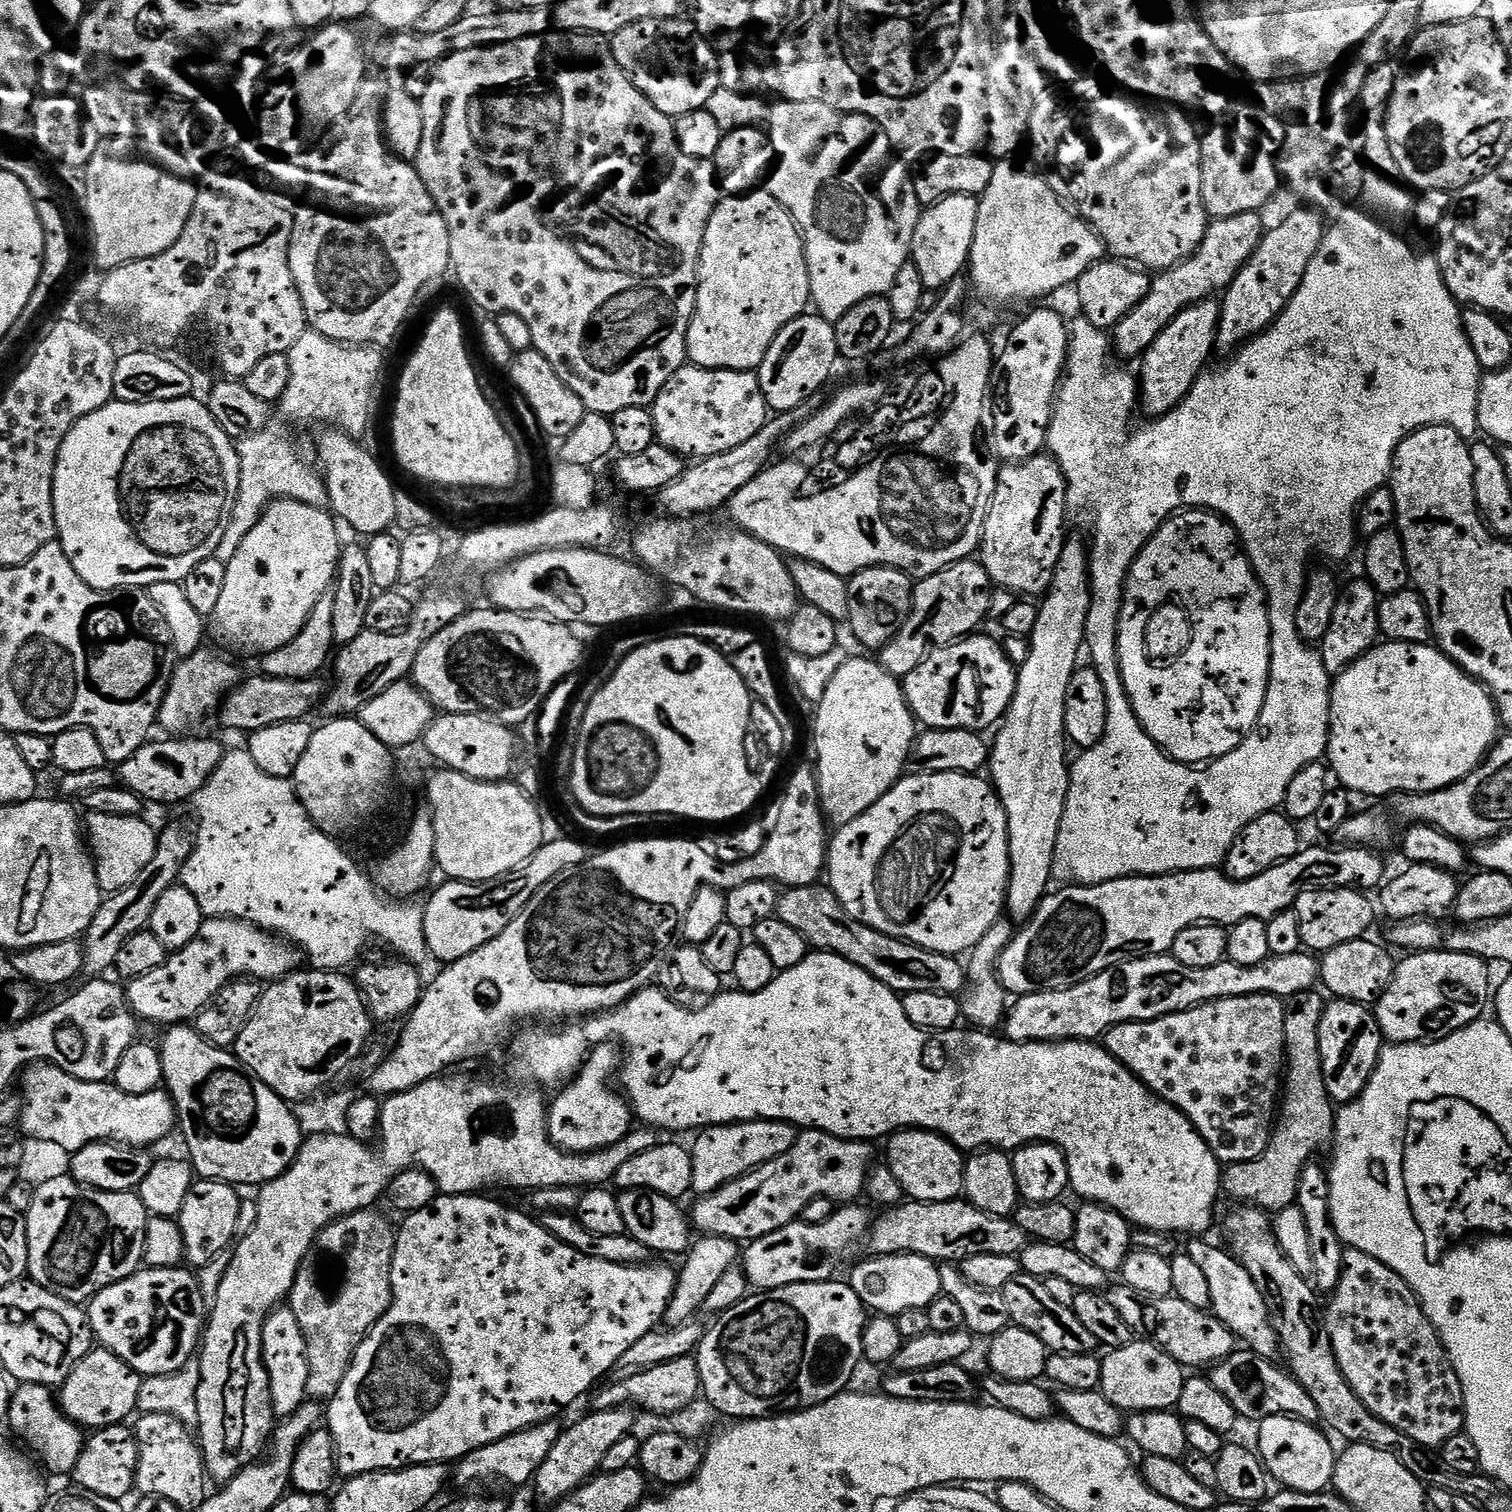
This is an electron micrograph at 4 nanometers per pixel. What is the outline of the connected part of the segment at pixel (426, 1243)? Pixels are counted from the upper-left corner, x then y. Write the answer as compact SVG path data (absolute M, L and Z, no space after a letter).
M440 1194L424 1209L407 1213L402 1219L404 1221L398 1224L392 1259L392 1304L358 1346L350 1370L346 1378L342 1378L342 1386L338 1386L326 1404L326 1427L336 1447L336 1470L341 1477L390 1472L394 1468L411 1468L413 1464L459 1462L466 1454L490 1446L490 1442L498 1442L531 1424L555 1421L563 1408L570 1407L579 1396L587 1397L597 1387L596 1380L603 1381L603 1376L619 1365L622 1354L626 1354L638 1338L646 1338L646 1334L663 1321L676 1288L678 1272L675 1267L672 1269L668 1264L660 1264L652 1268L648 1264L602 1262L602 1258L578 1254L578 1250L558 1242L539 1219L531 1220L526 1213L515 1212L486 1197L484 1194Z

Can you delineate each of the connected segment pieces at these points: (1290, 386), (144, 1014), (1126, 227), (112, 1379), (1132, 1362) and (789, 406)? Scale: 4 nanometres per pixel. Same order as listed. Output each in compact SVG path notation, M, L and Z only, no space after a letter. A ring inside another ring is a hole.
M1348 206L1343 209L1344 212L1336 220L1336 225L1329 227L1324 233L1318 254L1314 254L1314 262L1310 262L1310 270L1306 270L1306 278L1302 278L1302 286L1298 286L1298 290L1294 294L1294 298L1290 298L1290 302L1282 310L1282 314L1276 317L1273 324L1268 327L1260 335L1249 340L1246 344L1241 344L1235 352L1231 353L1230 358L1224 364L1224 368L1209 367L1207 370L1201 372L1198 379L1194 382L1194 386L1190 390L1187 398L1179 404L1172 412L1167 412L1165 416L1158 416L1149 419L1148 424L1141 426L1137 432L1128 432L1128 427L1132 424L1132 411L1137 411L1138 408L1138 380L1135 375L1132 376L1128 372L1111 372L1108 369L1108 352L1110 356L1110 340L1101 329L1093 327L1088 320L1077 318L1076 321L1071 321L1070 324L1070 339L1068 342L1068 360L1066 363L1066 375L1061 379L1059 389L1056 393L1056 403L1052 410L1052 420L1048 424L1048 443L1046 445L1047 451L1050 453L1053 460L1058 462L1058 466L1064 475L1064 483L1066 485L1066 504L1069 509L1072 508L1089 508L1092 511L1092 516L1096 521L1092 524L1092 544L1090 540L1090 579L1092 581L1092 605L1090 606L1090 614L1086 618L1086 630L1084 631L1084 643L1086 645L1086 656L1090 659L1091 667L1096 669L1098 678L1102 678L1102 690L1106 690L1106 734L1102 734L1102 738L1093 748L1083 749L1079 753L1080 757L1077 760L1073 759L1070 764L1070 775L1068 777L1068 797L1066 798L1066 806L1062 814L1062 826L1058 830L1058 842L1054 850L1054 862L1052 863L1052 879L1064 886L1087 886L1090 884L1105 884L1111 880L1121 880L1123 876L1169 876L1171 872L1200 872L1203 868L1219 869L1224 863L1226 854L1230 850L1230 846L1234 846L1234 838L1238 838L1238 834L1250 822L1254 822L1254 818L1258 818L1267 812L1277 811L1283 805L1286 798L1286 786L1290 786L1291 779L1294 774L1298 774L1298 770L1302 770L1302 766L1310 766L1325 759L1328 751L1328 710L1327 707L1320 706L1320 708L1296 708L1296 688L1324 688L1327 689L1330 684L1330 677L1326 666L1322 662L1319 651L1315 647L1304 643L1304 640L1298 634L1296 629L1296 611L1298 610L1298 602L1304 593L1304 581L1310 571L1310 563L1308 559L1317 552L1320 556L1325 556L1328 560L1344 560L1352 552L1352 547L1355 546L1356 540L1358 544L1358 513L1364 503L1364 499L1368 497L1374 490L1385 487L1389 483L1392 475L1392 456L1398 450L1398 446L1411 434L1420 428L1429 428L1430 426L1446 426L1450 430L1454 430L1461 438L1466 441L1473 439L1472 435L1477 435L1480 423L1478 422L1478 394L1480 393L1480 381L1482 379L1482 369L1478 358L1474 355L1474 350L1470 350L1470 342L1464 333L1464 317L1462 315L1461 305L1456 303L1456 300L1450 294L1450 290L1446 286L1446 282L1440 273L1440 267L1436 261L1435 255L1428 254L1428 256L1419 256L1402 237L1396 232L1391 232L1382 221L1376 216L1371 216L1368 212L1363 212L1360 206ZM1181 510L1207 510L1214 512L1218 516L1224 517L1233 528L1236 529L1237 536L1240 537L1241 545L1245 554L1248 555L1248 560L1252 563L1252 569L1256 572L1256 577L1259 578L1260 584L1264 588L1264 597L1268 599L1268 618L1270 620L1270 674L1268 675L1268 689L1266 690L1266 698L1264 705L1260 711L1260 722L1257 724L1254 731L1250 733L1244 741L1234 750L1230 750L1230 754L1226 754L1222 758L1211 761L1207 766L1201 767L1197 770L1195 767L1187 764L1180 764L1167 756L1157 744L1150 738L1150 734L1146 734L1144 727L1138 722L1138 718L1134 714L1134 710L1128 701L1128 695L1124 689L1122 682L1122 674L1120 673L1120 659L1118 658L1116 638L1116 628L1120 624L1120 603L1124 601L1124 583L1128 581L1128 572L1132 569L1132 564L1136 560L1137 554L1141 552L1146 546L1146 542L1150 537L1157 532L1165 520L1169 519L1173 514L1179 513Z
M227 916L205 919L194 942L169 955L166 963L142 978L127 981L126 995L132 1013L141 1021L153 1020L163 1026L191 1021L232 980L251 978L275 982L301 967L302 956L287 940L244 920Z
M1077 79L1071 85L1069 92L1061 96L1045 95L1036 103L1032 111L1032 117L1028 123L1027 139L1032 140L1032 156L1040 163L1039 171L1046 177L1048 184L1052 187L1052 193L1059 196L1065 205L1070 206L1071 211L1079 215L1080 219L1092 227L1093 232L1100 237L1104 243L1107 255L1121 262L1131 262L1136 266L1143 266L1148 270L1163 270L1181 264L1190 254L1198 250L1202 238L1206 234L1210 217L1204 210L1204 199L1202 198L1202 170L1200 169L1200 136L1196 128L1187 120L1189 117L1180 110L1164 110L1168 112L1151 112L1143 108L1141 101L1129 98L1127 95L1115 96L1107 92L1096 80Z
M93 1347L92 1351L84 1355L82 1362L78 1362L74 1370L70 1370L64 1383L59 1385L60 1410L84 1430L123 1425L128 1420L127 1416L132 1411L137 1411L141 1379L129 1364L118 1358L118 1354L114 1354L109 1348Z
M1133 1339L1132 1343L1113 1348L1100 1361L1102 1366L1102 1378L1098 1391L1106 1394L1114 1406L1118 1406L1125 1414L1133 1412L1167 1412L1175 1409L1179 1395L1182 1394L1182 1386L1186 1379L1185 1369L1170 1354L1166 1354L1158 1346L1154 1346L1148 1340Z
M805 314L791 320L774 338L758 369L762 394L769 409L779 414L794 410L799 404L807 404L809 398L817 395L821 391L819 388L827 382L836 360L838 353L833 321L824 320L818 314Z

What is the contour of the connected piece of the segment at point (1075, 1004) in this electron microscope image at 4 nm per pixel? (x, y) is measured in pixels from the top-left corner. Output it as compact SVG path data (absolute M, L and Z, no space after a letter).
M1301 950L1294 954L1286 954L1285 956L1269 955L1268 959L1258 962L1258 966L1238 966L1238 962L1225 958L1222 962L1218 962L1218 966L1202 966L1195 968L1194 966L1182 966L1182 962L1178 962L1170 954L1162 956L1141 956L1125 960L1122 964L1117 964L1114 968L1102 970L1097 976L1086 978L1082 982L1078 982L1069 988L1057 988L1047 992L1031 992L1028 996L1021 996L1015 1001L1016 1005L1007 1009L1002 1032L1005 1037L1019 1044L1029 1044L1030 1042L1046 1042L1052 1040L1091 1040L1099 1041L1109 1028L1118 1026L1119 1024L1130 1024L1137 1020L1157 1020L1163 1016L1169 1016L1172 1012L1185 1012L1188 1008L1194 1008L1197 1004L1209 1004L1212 1000L1225 1000L1226 998L1242 998L1243 996L1275 996L1277 998L1287 998L1298 994L1299 992L1311 992L1317 987L1318 977L1320 974L1320 965L1315 955L1309 954L1307 951Z

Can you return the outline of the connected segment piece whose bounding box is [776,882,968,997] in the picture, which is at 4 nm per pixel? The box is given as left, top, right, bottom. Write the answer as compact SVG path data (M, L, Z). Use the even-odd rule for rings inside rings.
M823 883L784 888L776 901L776 916L786 922L786 926L798 930L809 949L833 952L846 958L846 962L854 962L854 966L866 970L866 974L885 984L891 992L903 994L930 990L930 994L959 997L967 985L968 973L957 957L907 944L904 940L887 936L858 922L858 918L851 916L831 888Z

